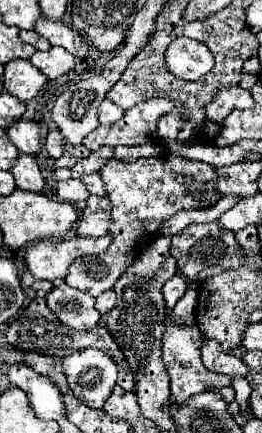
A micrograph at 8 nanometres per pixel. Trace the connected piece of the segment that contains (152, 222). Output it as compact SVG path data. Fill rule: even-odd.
M174 152L158 154L152 158L140 158L136 162L122 162L114 158L102 168L100 176L106 184L106 194L112 204L110 234L114 234L114 242L106 252L94 258L78 258L70 266L70 272L66 276L66 282L72 288L78 288L80 292L86 292L94 298L110 290L114 282L128 270L128 266L132 266L136 252L144 250L158 238L162 222L166 222L180 210L198 210L204 208L202 204L214 206L220 200L220 192L216 190L216 168L212 164L182 158ZM176 176L194 178L204 186L204 190L200 194L194 194L194 190L188 184L178 182Z

